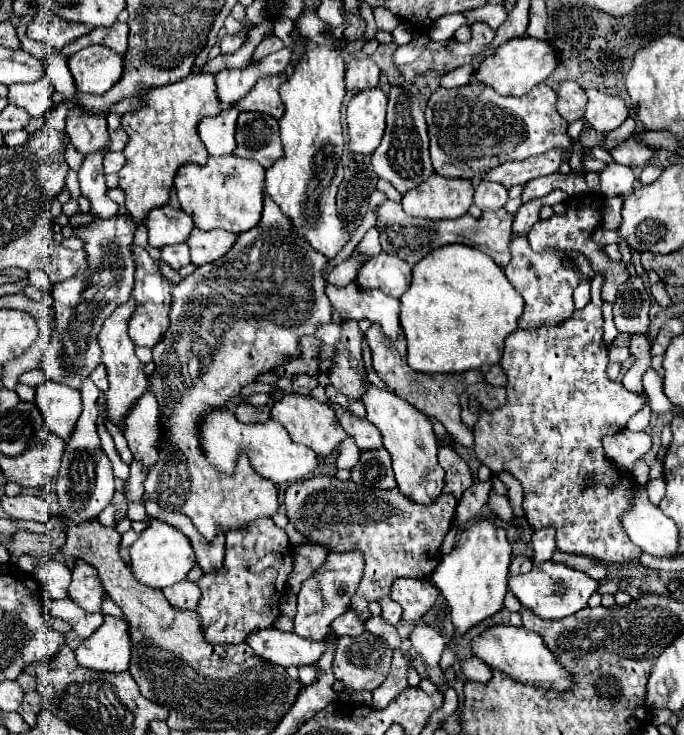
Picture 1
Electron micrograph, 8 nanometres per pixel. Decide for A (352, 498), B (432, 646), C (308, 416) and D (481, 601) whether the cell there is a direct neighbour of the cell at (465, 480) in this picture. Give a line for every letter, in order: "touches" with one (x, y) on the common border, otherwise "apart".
A: touches (451, 496)
B: apart
C: apart
D: apart

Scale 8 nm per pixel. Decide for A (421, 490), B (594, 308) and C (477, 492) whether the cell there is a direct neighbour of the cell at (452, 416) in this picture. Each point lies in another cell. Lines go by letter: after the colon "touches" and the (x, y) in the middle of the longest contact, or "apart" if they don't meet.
A: touches (409, 403)
B: touches (472, 437)
C: apart

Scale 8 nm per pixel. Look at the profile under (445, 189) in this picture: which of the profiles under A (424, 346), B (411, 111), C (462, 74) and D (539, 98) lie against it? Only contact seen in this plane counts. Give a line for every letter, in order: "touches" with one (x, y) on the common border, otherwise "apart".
A: apart
B: touches (417, 185)
C: apart
D: touches (453, 177)

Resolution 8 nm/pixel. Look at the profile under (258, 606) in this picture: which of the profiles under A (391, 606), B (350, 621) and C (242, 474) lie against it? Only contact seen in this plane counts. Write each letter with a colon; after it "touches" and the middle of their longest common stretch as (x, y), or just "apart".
A: apart
B: apart
C: touches (248, 522)

